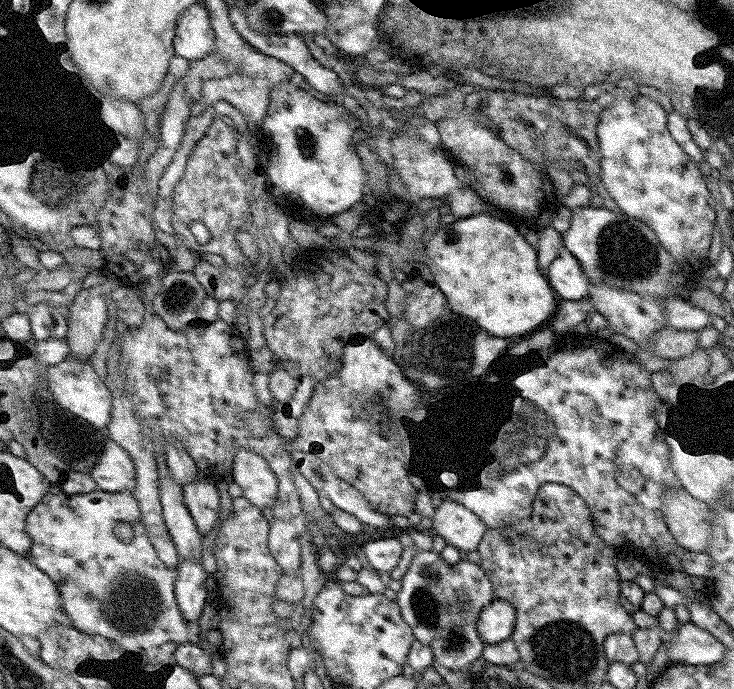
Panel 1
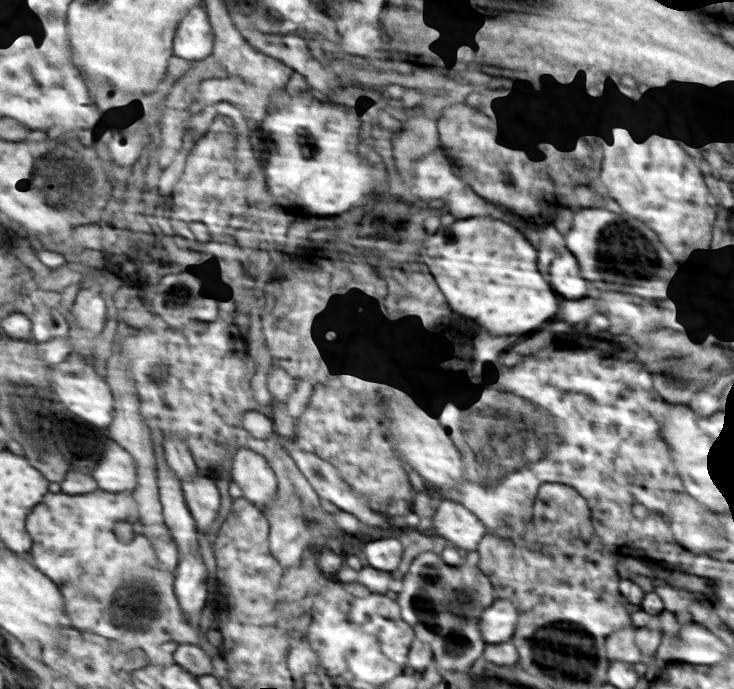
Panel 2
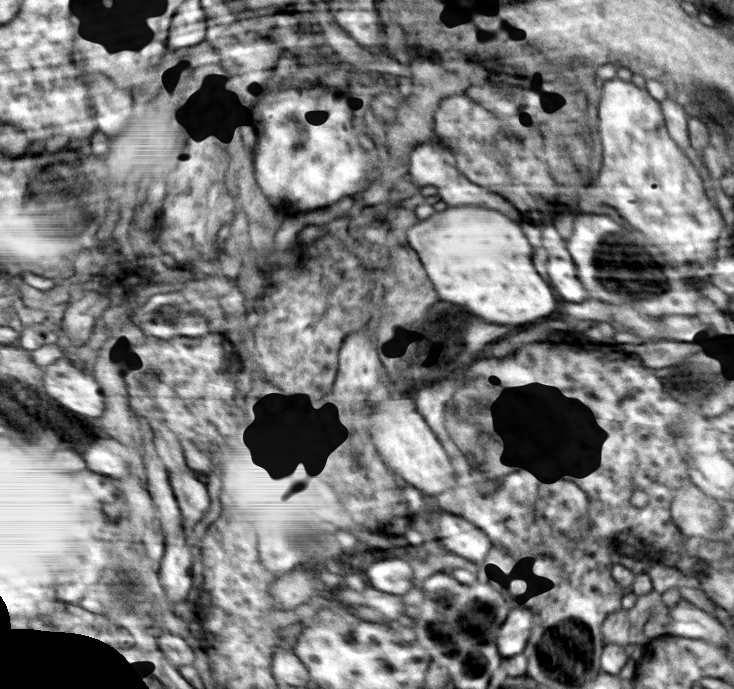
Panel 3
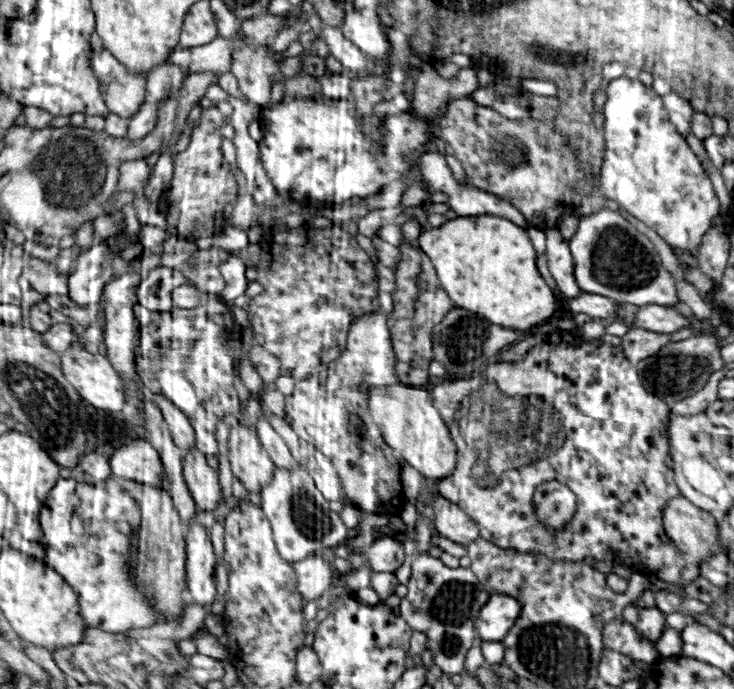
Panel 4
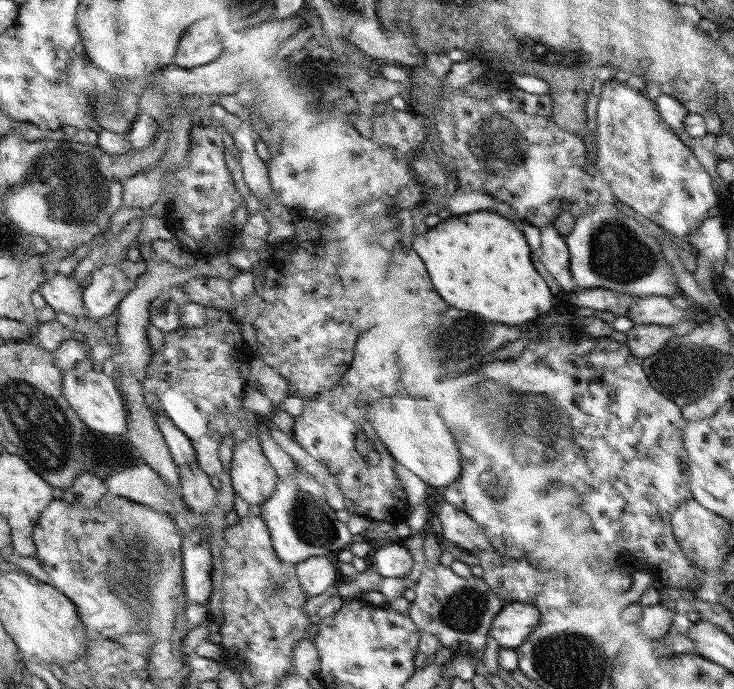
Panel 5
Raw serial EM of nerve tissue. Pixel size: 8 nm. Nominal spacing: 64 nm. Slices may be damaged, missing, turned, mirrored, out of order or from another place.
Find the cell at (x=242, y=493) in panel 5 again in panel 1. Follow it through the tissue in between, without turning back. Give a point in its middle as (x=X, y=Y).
(x=258, y=480)

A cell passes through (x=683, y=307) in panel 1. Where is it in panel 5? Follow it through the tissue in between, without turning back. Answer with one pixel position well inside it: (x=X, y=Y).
(x=646, y=311)

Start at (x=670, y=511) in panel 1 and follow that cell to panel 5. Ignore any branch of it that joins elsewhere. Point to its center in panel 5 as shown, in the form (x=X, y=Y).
(x=705, y=539)

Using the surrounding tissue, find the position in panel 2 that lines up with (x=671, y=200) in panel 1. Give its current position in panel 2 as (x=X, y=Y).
(x=671, y=200)

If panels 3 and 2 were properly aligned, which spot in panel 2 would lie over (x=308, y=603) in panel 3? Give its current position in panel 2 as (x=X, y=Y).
(x=317, y=588)

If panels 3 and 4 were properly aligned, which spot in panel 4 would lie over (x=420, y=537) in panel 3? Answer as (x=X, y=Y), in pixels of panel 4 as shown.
(x=414, y=518)

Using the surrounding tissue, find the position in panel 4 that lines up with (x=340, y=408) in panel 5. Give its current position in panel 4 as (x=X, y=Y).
(x=332, y=390)

